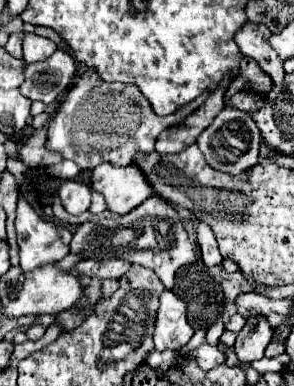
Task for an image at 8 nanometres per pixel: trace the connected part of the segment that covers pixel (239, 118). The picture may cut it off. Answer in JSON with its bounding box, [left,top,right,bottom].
[197,106,261,176]

